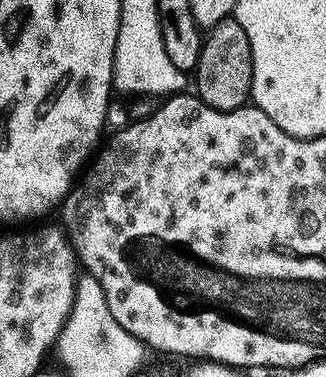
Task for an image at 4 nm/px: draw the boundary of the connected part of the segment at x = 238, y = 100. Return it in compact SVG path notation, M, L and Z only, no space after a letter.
M235 18L218 22L204 36L204 49L194 73L194 88L206 106L219 112L233 112L249 107L254 82L254 54L250 50L250 38Z

